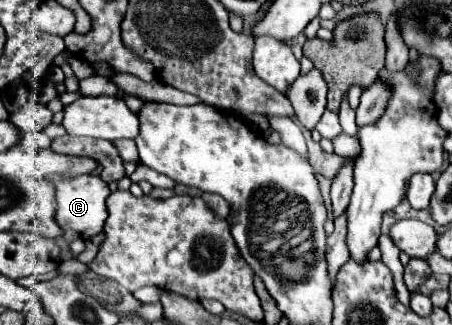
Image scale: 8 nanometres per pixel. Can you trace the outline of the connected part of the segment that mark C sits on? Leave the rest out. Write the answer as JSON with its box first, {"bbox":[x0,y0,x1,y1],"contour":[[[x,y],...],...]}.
{"bbox":[53,176,111,242],"contour":[[[53,176],[57,184],[57,222],[63,226],[65,234],[63,238],[67,242],[73,242],[75,238],[91,238],[103,230],[103,224],[107,220],[107,206],[105,200],[111,194],[107,184],[99,176],[77,176],[73,180],[65,180],[63,176]]]}

